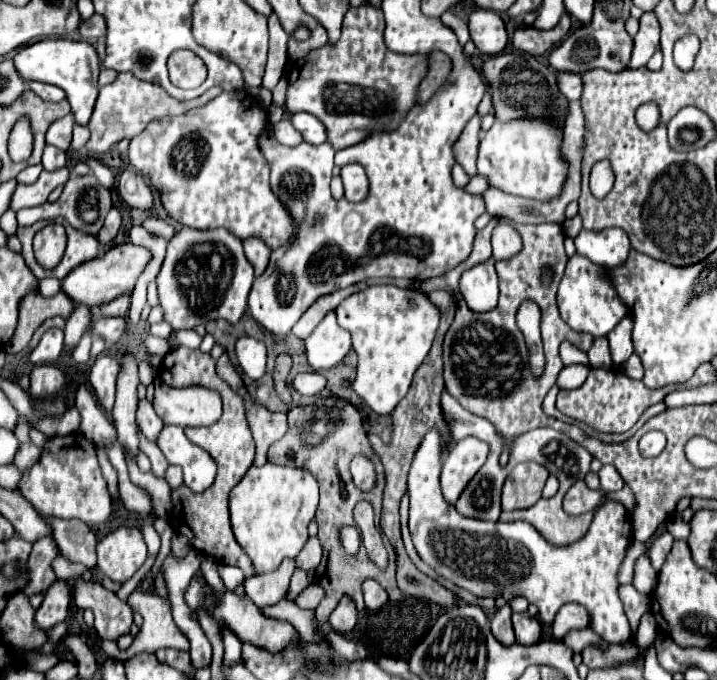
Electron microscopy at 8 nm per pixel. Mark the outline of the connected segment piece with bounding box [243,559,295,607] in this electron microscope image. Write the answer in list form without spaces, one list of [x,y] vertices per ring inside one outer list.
[[[285,559],[281,563],[281,567],[273,573],[247,577],[245,583],[243,583],[245,593],[249,593],[249,597],[253,597],[253,601],[257,605],[267,605],[267,607],[275,605],[285,597],[293,571],[295,571],[295,561]]]

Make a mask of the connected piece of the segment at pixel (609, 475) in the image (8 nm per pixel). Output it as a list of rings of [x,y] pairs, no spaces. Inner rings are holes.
[[[603,465],[599,471],[599,479],[601,479],[601,491],[619,491],[623,487],[623,479],[613,465]]]

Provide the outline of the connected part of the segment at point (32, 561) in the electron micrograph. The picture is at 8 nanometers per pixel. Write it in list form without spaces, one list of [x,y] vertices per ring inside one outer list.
[[[43,537],[37,543],[33,543],[33,551],[29,555],[29,585],[23,589],[23,593],[27,597],[43,593],[53,581],[55,581],[55,573],[51,569],[51,561],[57,555],[57,545],[51,537]]]

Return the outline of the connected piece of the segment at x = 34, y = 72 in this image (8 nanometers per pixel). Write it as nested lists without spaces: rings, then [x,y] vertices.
[[[43,39],[33,45],[27,45],[17,51],[13,57],[13,63],[17,65],[17,71],[25,81],[43,81],[61,87],[67,93],[67,99],[71,103],[73,117],[79,125],[87,125],[89,117],[93,113],[93,105],[99,93],[97,87],[97,75],[99,75],[99,55],[95,47],[89,41],[83,39]]]

